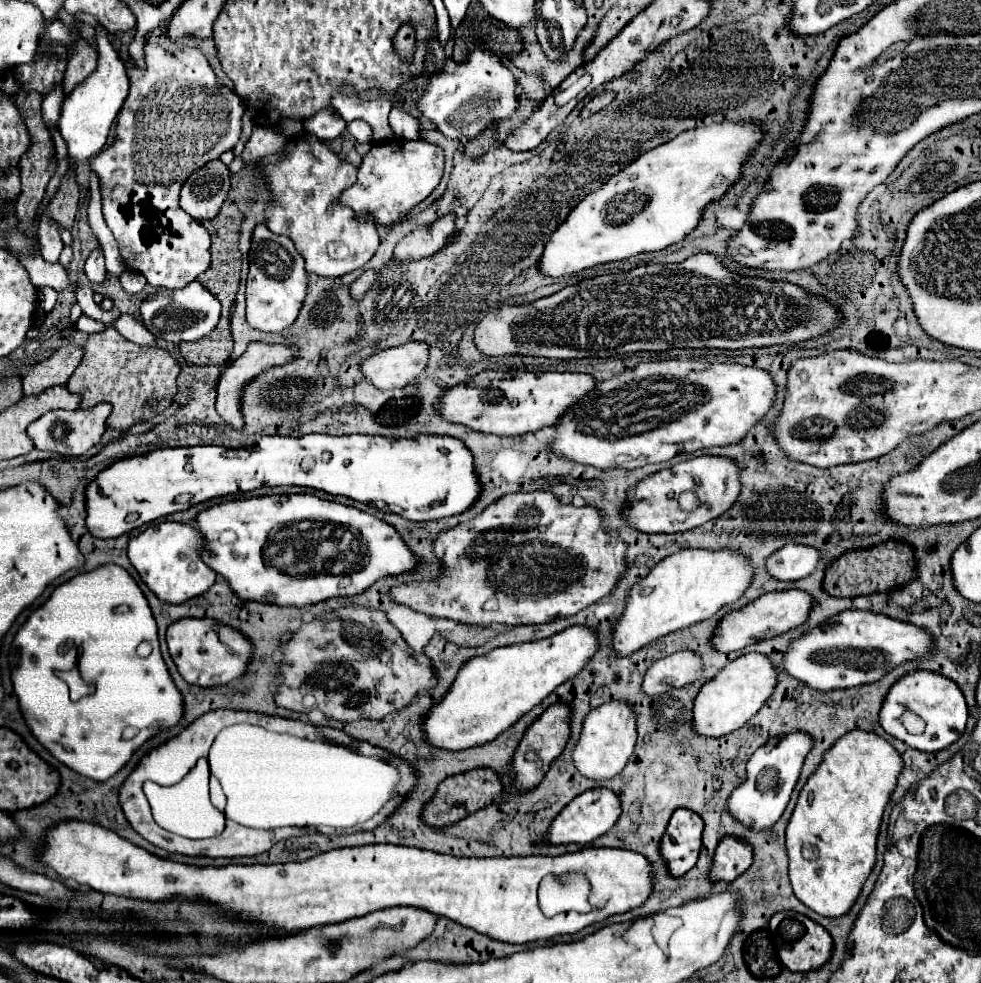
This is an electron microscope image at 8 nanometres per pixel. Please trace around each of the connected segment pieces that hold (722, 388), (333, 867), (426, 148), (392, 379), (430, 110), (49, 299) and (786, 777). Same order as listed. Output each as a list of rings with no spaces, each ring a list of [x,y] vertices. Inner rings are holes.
[[[655,361],[597,383],[595,391],[561,417],[551,449],[599,469],[637,469],[679,453],[741,441],[773,407],[777,385],[769,371],[747,365]]]
[[[69,821],[69,823],[61,823],[57,827],[53,827],[47,835],[47,843],[43,847],[43,853],[41,853],[41,861],[51,867],[57,875],[61,875],[63,879],[71,879],[79,885],[87,885],[95,891],[103,891],[103,893],[115,893],[115,895],[125,895],[125,897],[135,897],[135,899],[147,899],[147,901],[163,901],[163,899],[169,899],[173,895],[181,895],[181,897],[201,897],[209,903],[215,903],[223,909],[227,909],[231,915],[239,915],[243,919],[253,919],[257,921],[259,925],[263,925],[263,931],[269,931],[271,927],[277,927],[277,929],[283,929],[283,931],[297,931],[297,929],[309,929],[309,927],[319,927],[319,925],[331,925],[331,923],[337,923],[337,921],[347,921],[347,919],[353,919],[353,917],[363,917],[365,913],[373,913],[373,911],[379,911],[379,909],[387,909],[387,907],[397,907],[397,905],[409,905],[409,907],[421,907],[421,909],[427,909],[435,915],[443,915],[447,919],[453,919],[457,923],[461,923],[463,927],[469,927],[469,929],[475,929],[477,933],[483,933],[487,937],[493,937],[493,939],[499,939],[499,941],[505,941],[505,943],[531,943],[531,941],[539,941],[539,939],[551,939],[555,935],[573,935],[593,923],[601,923],[605,921],[607,917],[611,915],[617,915],[617,913],[627,913],[631,909],[637,909],[639,905],[643,905],[643,901],[649,899],[649,893],[653,893],[653,865],[647,857],[641,857],[639,853],[633,853],[633,851],[625,851],[625,849],[595,849],[595,847],[587,847],[587,849],[581,849],[577,853],[567,853],[567,855],[559,855],[559,857],[493,857],[493,859],[467,859],[467,857],[453,857],[453,855],[439,855],[439,853],[433,853],[433,851],[425,851],[425,849],[415,849],[415,847],[401,847],[401,845],[365,845],[365,847],[345,847],[345,849],[333,849],[333,851],[327,851],[327,853],[321,853],[317,857],[311,857],[307,861],[301,861],[301,863],[277,863],[277,865],[227,865],[227,867],[193,867],[193,865],[185,865],[185,863],[175,863],[171,859],[161,859],[157,855],[151,855],[149,851],[121,839],[117,833],[113,831],[107,831],[103,827],[97,827],[93,823],[81,823],[81,821]],[[567,873],[579,873],[579,875],[587,875],[593,889],[591,889],[591,905],[593,905],[593,911],[587,913],[587,915],[575,915],[575,921],[547,921],[545,915],[541,913],[539,905],[537,905],[537,887],[539,887],[539,881],[545,877],[545,875],[567,875]]]
[[[421,139],[381,141],[377,145],[371,145],[371,149],[361,161],[357,181],[341,193],[337,205],[351,207],[359,219],[371,215],[377,225],[395,225],[397,221],[401,221],[403,215],[407,215],[407,211],[417,207],[435,191],[443,177],[443,167],[445,151],[439,145]]]
[[[409,341],[401,347],[379,351],[361,363],[365,379],[377,389],[399,389],[413,383],[429,361],[429,343]]]
[[[475,49],[475,53],[461,65],[447,61],[441,73],[431,75],[423,99],[419,101],[423,117],[431,119],[449,139],[473,139],[493,123],[513,117],[519,105],[517,79],[493,53],[483,49]]]
[[[41,287],[39,289],[39,307],[49,313],[57,303],[57,293],[51,287]]]
[[[793,731],[789,735],[769,739],[749,759],[747,779],[737,789],[733,789],[727,803],[727,811],[741,823],[757,829],[769,829],[771,825],[775,825],[789,803],[793,787],[799,779],[803,761],[809,755],[811,747],[813,747],[813,737],[809,737],[809,733],[805,731]]]

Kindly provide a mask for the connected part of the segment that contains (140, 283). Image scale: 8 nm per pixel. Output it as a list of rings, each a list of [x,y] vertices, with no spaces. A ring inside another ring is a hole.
[[[125,269],[121,275],[121,287],[129,293],[139,293],[143,291],[143,287],[147,285],[145,277],[141,277],[141,273],[133,271],[133,269]]]

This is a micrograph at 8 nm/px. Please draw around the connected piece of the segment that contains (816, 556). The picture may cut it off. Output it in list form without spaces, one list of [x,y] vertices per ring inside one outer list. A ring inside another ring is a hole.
[[[787,543],[767,559],[769,575],[779,581],[795,581],[809,577],[821,563],[821,551],[809,545]]]

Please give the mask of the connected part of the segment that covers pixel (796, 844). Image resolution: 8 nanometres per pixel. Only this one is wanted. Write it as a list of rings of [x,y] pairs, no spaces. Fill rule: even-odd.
[[[853,731],[841,737],[823,757],[819,769],[805,783],[791,821],[787,825],[787,855],[789,855],[789,879],[795,897],[809,909],[823,917],[841,917],[855,905],[863,883],[877,861],[877,837],[881,829],[883,811],[889,805],[891,793],[897,787],[897,777],[901,775],[901,755],[897,749],[875,733]],[[803,845],[813,845],[819,851],[815,863],[803,857]]]

